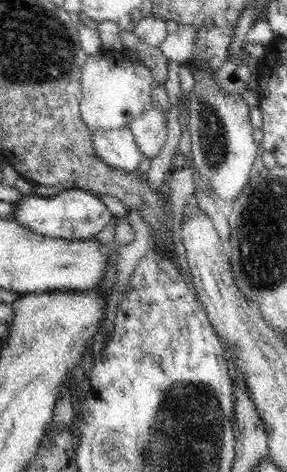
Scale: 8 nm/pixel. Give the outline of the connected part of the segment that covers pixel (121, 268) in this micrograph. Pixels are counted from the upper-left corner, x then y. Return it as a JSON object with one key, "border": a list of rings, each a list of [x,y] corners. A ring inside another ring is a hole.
{"border":[[[131,209],[128,212],[127,219],[135,232],[135,238],[129,244],[123,245],[118,249],[118,258],[116,259],[117,283],[108,298],[106,309],[106,317],[111,319],[111,321],[116,318],[117,308],[124,298],[129,280],[139,260],[150,252],[153,239],[151,233],[149,233],[147,223],[141,221],[140,213],[133,213],[133,209]]]}

